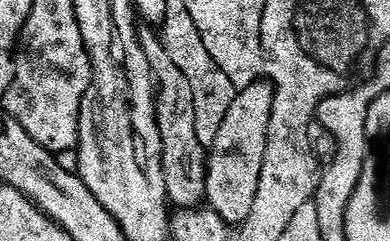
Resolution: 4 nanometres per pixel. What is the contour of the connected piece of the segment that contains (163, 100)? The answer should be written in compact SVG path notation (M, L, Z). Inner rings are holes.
M148 25L141 26L139 33L140 44L150 61L154 80L156 124L160 130L162 165L166 177L168 202L176 209L201 206L205 202L208 155L206 147L199 143L198 135L195 132L194 96L190 91L190 84L186 81L185 74L170 59L161 36Z

